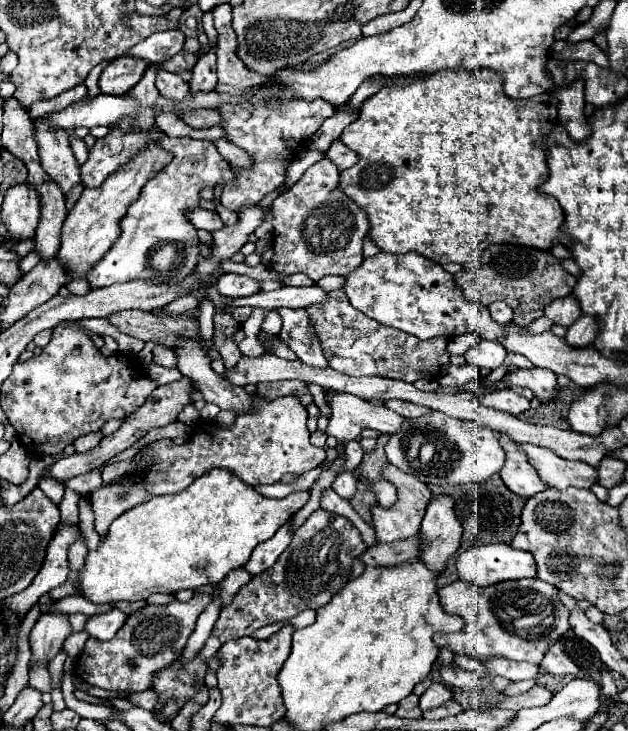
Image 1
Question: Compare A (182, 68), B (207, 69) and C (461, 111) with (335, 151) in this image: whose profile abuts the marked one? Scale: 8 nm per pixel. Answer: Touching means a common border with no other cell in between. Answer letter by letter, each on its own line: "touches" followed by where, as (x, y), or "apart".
A: apart
B: apart
C: touches (354, 152)

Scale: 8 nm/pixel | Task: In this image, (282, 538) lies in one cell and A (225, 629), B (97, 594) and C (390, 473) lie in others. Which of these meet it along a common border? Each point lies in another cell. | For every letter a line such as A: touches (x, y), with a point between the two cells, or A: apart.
A: touches (277, 558)
B: touches (264, 541)
C: apart

